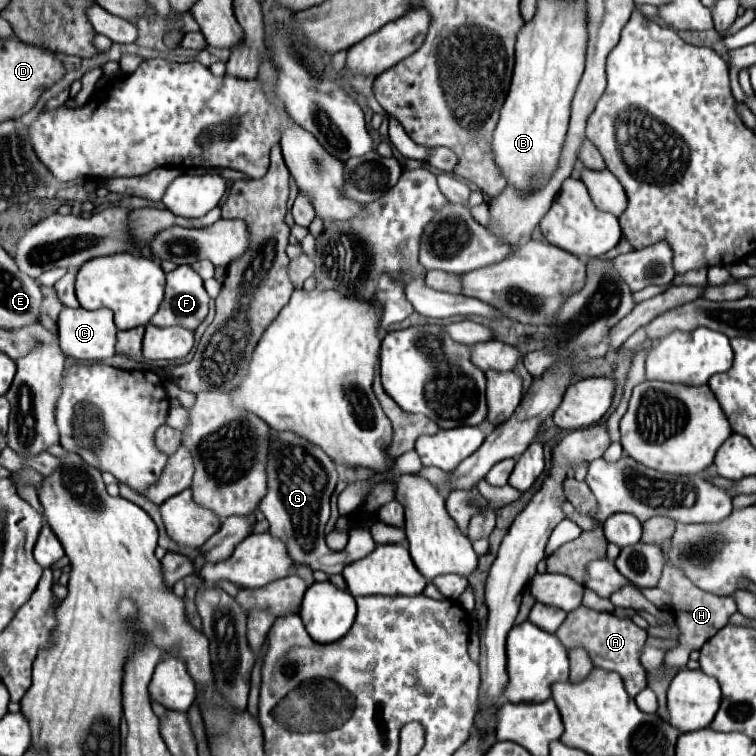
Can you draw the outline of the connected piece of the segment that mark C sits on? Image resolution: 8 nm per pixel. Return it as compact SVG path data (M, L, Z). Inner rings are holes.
M63 308L57 320L59 326L59 342L65 356L73 356L79 360L103 360L115 356L117 328L113 324L111 310L85 310L85 308Z

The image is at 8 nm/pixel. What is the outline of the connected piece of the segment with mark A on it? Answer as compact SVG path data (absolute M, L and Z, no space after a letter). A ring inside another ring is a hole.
M581 606L567 614L567 620L561 624L555 636L559 636L559 642L565 648L577 648L577 646L585 648L597 668L621 674L629 696L637 696L647 686L647 672L639 660L647 640L647 632L635 626L629 618L617 618L615 614L597 612L587 606Z

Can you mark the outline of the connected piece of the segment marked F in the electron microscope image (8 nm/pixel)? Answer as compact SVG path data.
M177 266L173 272L167 274L167 286L165 286L165 298L159 306L159 312L149 320L153 326L181 326L191 332L205 320L209 310L209 294L203 288L201 276L191 266Z

